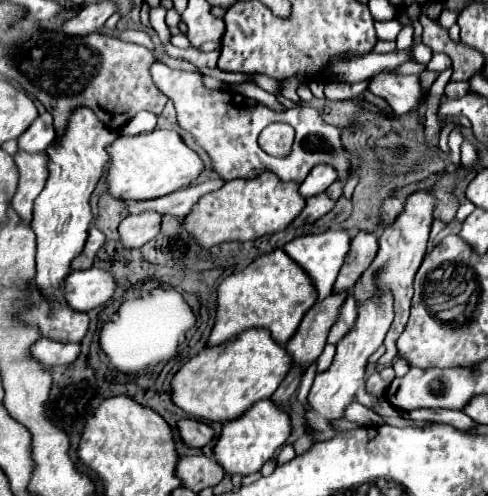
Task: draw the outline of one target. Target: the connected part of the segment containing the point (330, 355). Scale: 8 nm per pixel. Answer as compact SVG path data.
M327 343L322 354L317 359L317 372L322 372L328 369L333 361L335 353L336 346Z

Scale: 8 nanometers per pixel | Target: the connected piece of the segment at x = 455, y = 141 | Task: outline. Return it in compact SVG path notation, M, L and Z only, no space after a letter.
M454 129L449 135L449 159L450 161L455 164L460 164L460 153L461 153L461 144L464 141L464 135L461 133L460 130Z

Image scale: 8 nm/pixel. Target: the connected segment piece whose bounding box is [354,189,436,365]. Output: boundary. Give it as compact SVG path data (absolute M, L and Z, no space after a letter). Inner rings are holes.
M422 189L416 191L412 195L406 197L406 205L404 211L400 213L400 217L388 225L384 229L384 233L380 235L378 243L378 255L372 261L372 265L364 271L364 275L360 277L360 281L354 287L354 297L356 301L364 301L368 299L374 291L382 291L382 289L390 289L394 293L394 321L390 331L386 333L384 339L384 361L378 361L380 365L392 365L394 357L396 357L396 339L402 335L406 321L408 321L408 311L410 311L410 299L412 299L412 283L414 283L414 275L424 259L426 253L426 243L428 243L428 235L430 235L430 227L434 223L434 207L436 207L436 197L432 193L434 189Z

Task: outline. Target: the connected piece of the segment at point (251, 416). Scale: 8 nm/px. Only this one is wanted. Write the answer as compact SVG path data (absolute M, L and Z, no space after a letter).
M264 399L264 403L256 403L256 407L248 411L248 415L242 415L232 423L224 423L222 433L212 449L214 459L226 471L226 475L246 477L250 473L260 471L260 467L276 455L276 449L288 439L288 435L290 435L288 413L278 405L274 405L270 399Z

